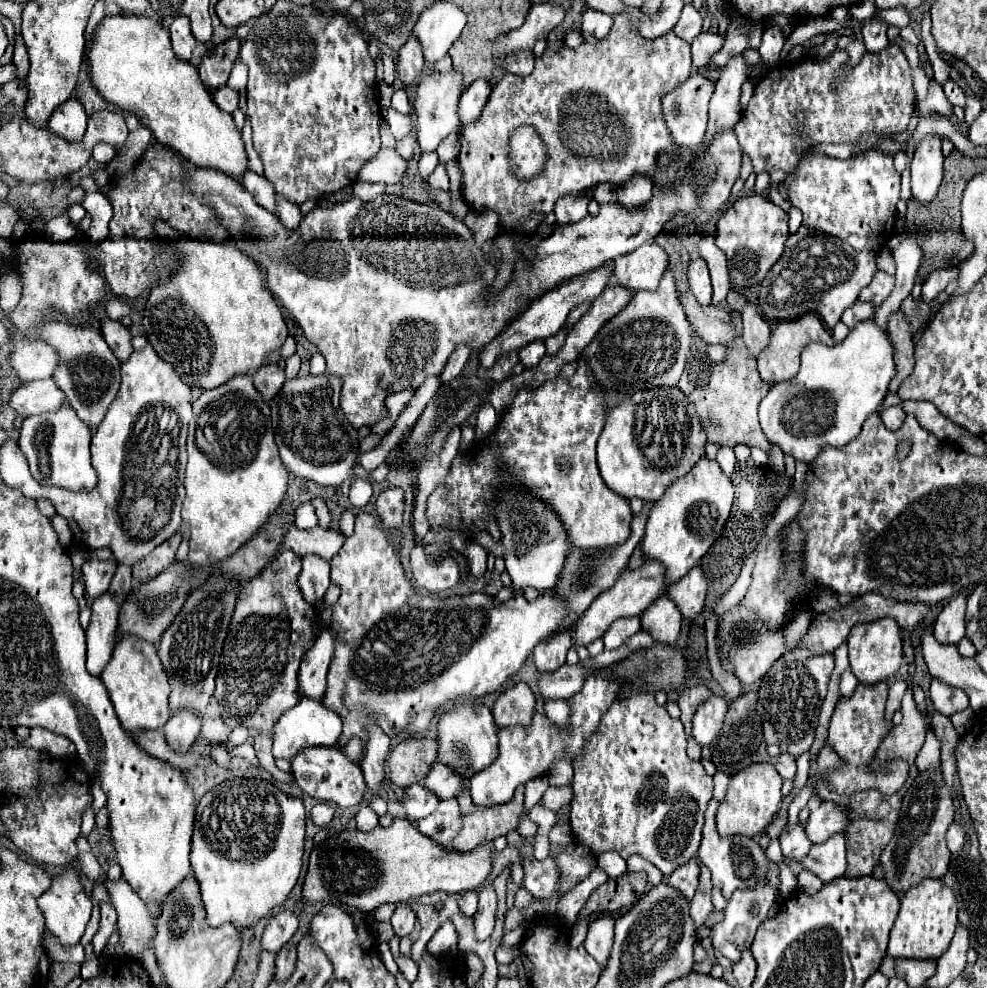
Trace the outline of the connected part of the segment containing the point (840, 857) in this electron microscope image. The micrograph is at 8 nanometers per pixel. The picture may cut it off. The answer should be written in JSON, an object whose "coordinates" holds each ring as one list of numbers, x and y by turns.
{"coordinates":[[834,834,822,844,812,844,804,862,790,866,794,874,806,868,814,872,824,884,832,882,834,878,840,878,846,872,846,838,842,834]]}

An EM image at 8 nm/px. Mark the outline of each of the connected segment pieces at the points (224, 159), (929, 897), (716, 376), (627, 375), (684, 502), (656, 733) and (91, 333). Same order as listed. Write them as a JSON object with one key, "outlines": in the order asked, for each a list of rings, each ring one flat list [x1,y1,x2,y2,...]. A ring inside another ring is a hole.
{"outlines":[[[126,12,104,16,94,30,88,64,92,86,100,96,134,114,142,126,150,128,158,142,180,152,196,166,210,166,232,178,244,174,248,156,240,130,234,126,232,116,214,104,198,70,174,56,166,26]],[[926,878,920,884,912,886,902,898,898,918,890,932,888,956,936,960,950,946,956,926,958,926,958,904,954,892,950,892,950,888,942,884,942,880]],[[738,334,728,344,728,356,724,362,716,364,710,376,710,382,706,388,696,388,688,398,696,406,696,414,700,416,704,430,708,434,708,442,720,444,720,446,758,446,764,452,770,452,770,442,766,440,760,422,758,422,758,404,770,390,770,384,766,384,756,370,756,360,750,356,746,344,742,342,742,336]],[[666,270,658,290,634,292,630,304,598,330,598,336,594,336,582,354,586,354,604,388,630,396,636,390,676,386,686,366,690,346,692,330,676,296,674,274,672,270]],[[702,458,686,476,670,484,662,498,652,504,640,544,646,558,658,560,664,566,666,584,680,580,716,542,728,520,732,500,734,488,730,478,720,470,716,460]],[[640,692,640,694,632,694,628,698,622,700,614,700,614,704,608,708,606,716,602,716,598,732,594,732,594,736,590,736,590,740,586,740,586,748,582,752,582,756,578,756,578,760,574,762,574,778,572,778,572,802,570,802,570,828,574,834,574,840,582,846,586,846,594,856,604,854,608,850,618,852,622,858,628,858,632,854,640,854,642,858,650,860,664,876,670,876,678,866,686,864,690,858,696,856,698,846,700,846,700,834,702,834,702,824,704,824,704,810,712,798,712,776,708,776,702,768,700,762,694,762,686,756,686,734,682,728,680,720,674,720,666,706,658,706,654,696,648,692]],[[46,322,38,328,42,342,54,346,60,354,60,366,54,372,56,384,68,396,68,404,76,410,78,418,90,426,94,432,96,426,102,422,108,406,116,398,121,384,121,363,106,344,104,336,94,328,80,328,68,322]]]}

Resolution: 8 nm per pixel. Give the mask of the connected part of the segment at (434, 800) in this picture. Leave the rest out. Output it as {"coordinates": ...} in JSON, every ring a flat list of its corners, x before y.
{"coordinates":[[412,784,410,788,404,790,404,798,400,804,404,806,410,820,420,820,424,816,430,816,438,802,440,798,434,796,434,792,430,792,426,786]]}

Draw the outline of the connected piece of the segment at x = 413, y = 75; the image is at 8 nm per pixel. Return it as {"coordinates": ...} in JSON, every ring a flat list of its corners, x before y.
{"coordinates":[[408,38,408,42,398,52,398,76,406,86,416,86,424,68,422,48,416,38]]}

